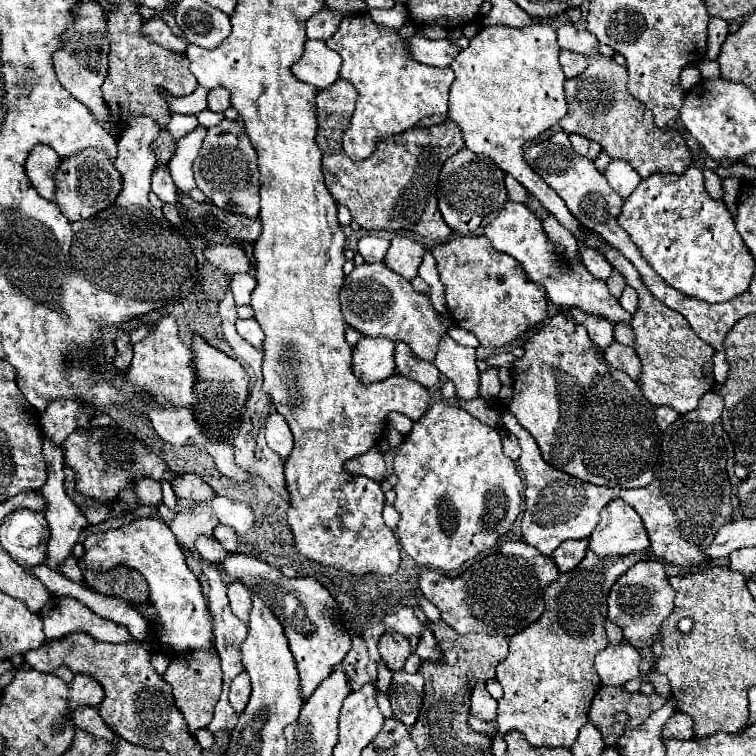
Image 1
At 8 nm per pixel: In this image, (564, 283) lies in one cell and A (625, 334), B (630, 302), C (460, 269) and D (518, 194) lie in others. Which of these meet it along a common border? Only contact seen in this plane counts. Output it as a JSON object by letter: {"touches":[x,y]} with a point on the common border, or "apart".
{"A":{"touches":[623,323]},"B":{"touches":[623,307]},"C":{"touches":[516,262]},"D":{"touches":[516,201]}}

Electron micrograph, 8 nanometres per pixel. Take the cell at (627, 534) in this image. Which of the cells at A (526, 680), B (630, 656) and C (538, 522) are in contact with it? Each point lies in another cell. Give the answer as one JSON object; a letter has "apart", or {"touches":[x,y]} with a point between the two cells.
{"A":{"touches":[618,555]},"B":"apart","C":{"touches":[600,513]}}

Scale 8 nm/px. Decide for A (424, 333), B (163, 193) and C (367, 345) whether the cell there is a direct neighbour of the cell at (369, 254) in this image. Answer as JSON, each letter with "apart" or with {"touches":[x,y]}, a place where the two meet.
{"A":{"touches":[374,261]},"B":"apart","C":"apart"}

